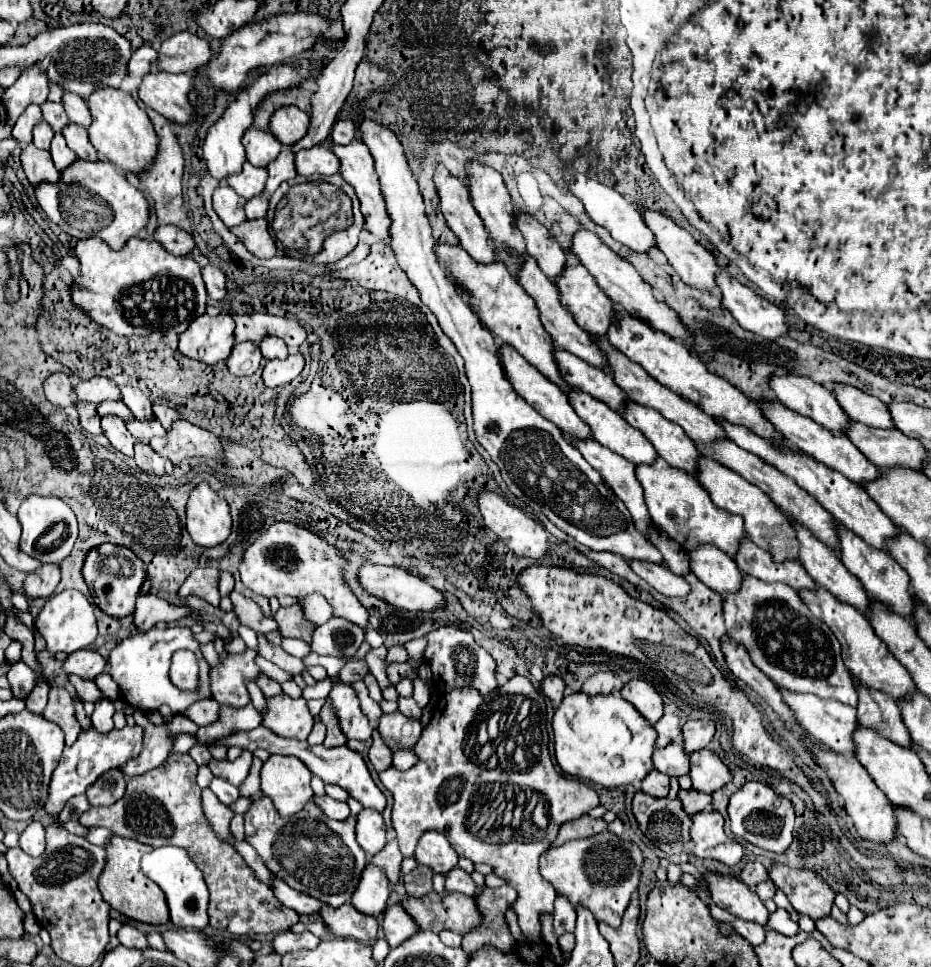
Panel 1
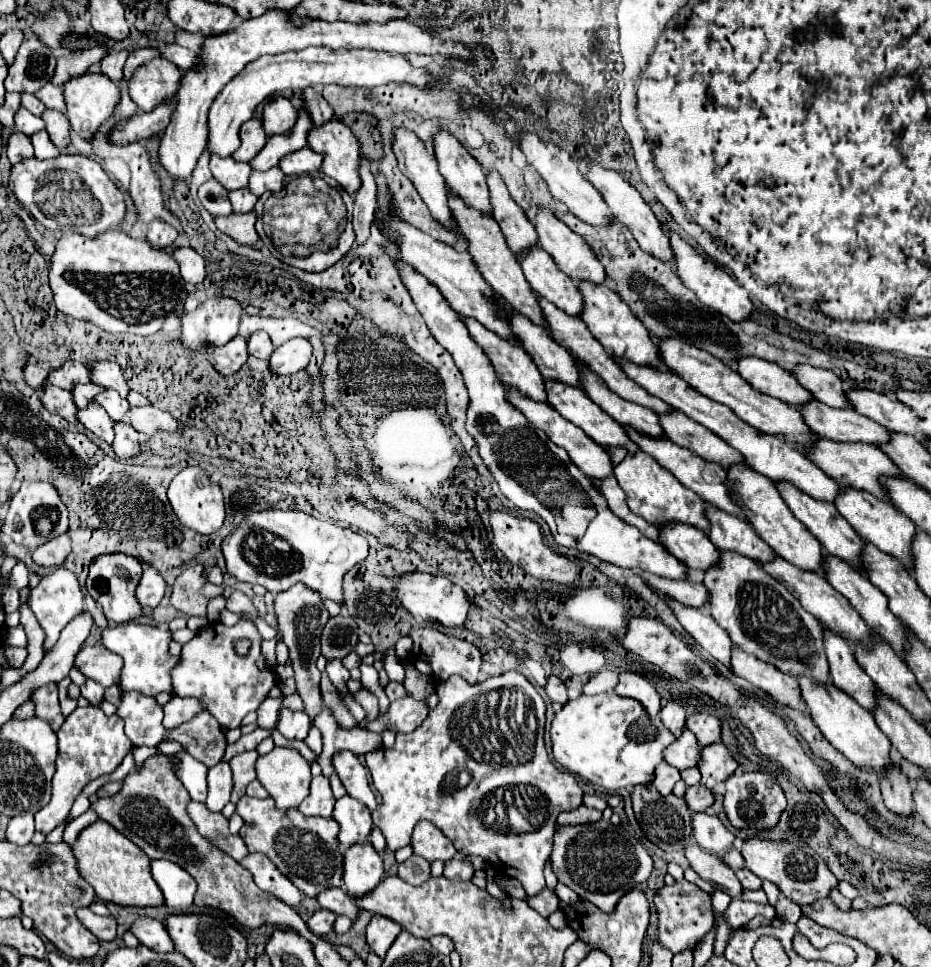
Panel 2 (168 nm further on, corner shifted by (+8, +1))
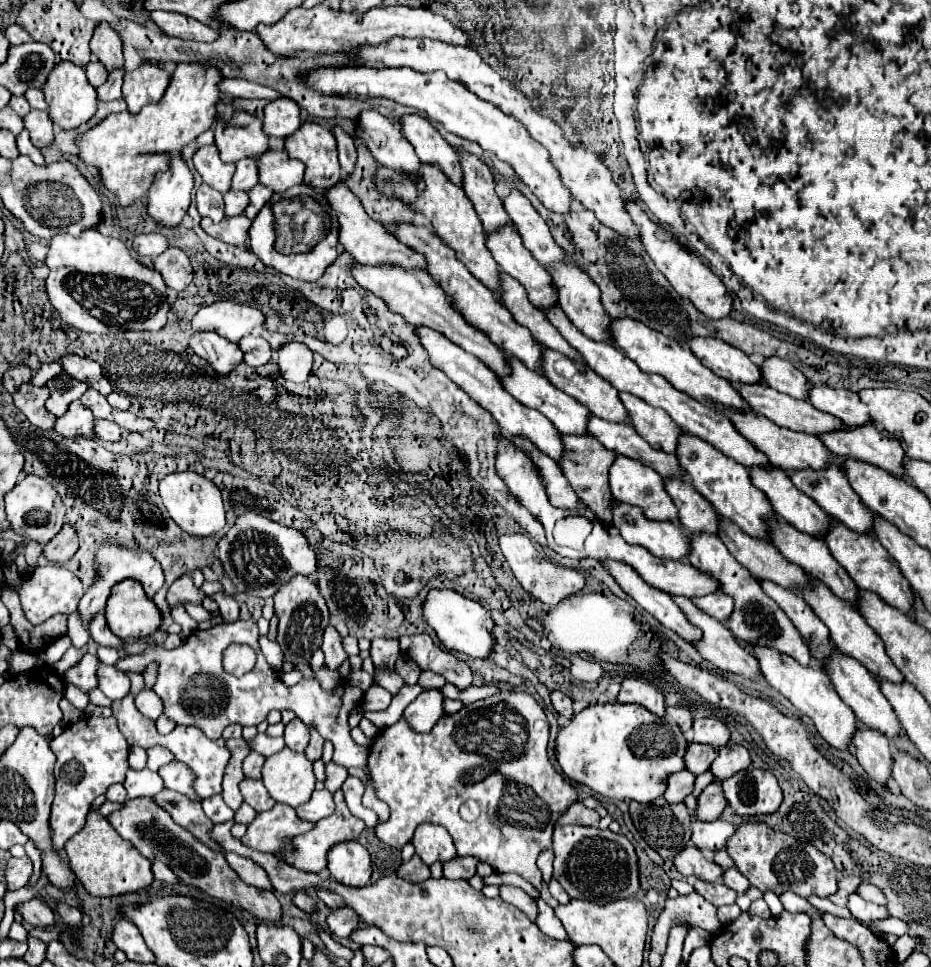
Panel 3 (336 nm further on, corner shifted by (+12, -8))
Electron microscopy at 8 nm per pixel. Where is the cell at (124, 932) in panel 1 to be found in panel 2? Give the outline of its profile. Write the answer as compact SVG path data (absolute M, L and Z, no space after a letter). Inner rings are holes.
M88 907L78 911L78 919L90 929L100 941L116 941L116 919L114 917L98 917Z

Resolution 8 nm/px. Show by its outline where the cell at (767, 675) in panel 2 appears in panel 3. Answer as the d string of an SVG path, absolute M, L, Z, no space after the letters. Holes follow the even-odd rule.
M672 596L672 600L674 600L676 606L684 612L686 620L702 632L702 638L694 642L694 648L700 652L700 656L702 656L704 660L712 662L712 664L714 664L716 668L720 668L720 670L734 672L734 674L742 674L742 676L746 676L746 678L750 678L750 680L754 680L756 676L760 676L760 668L758 668L758 664L756 664L756 658L754 658L750 652L744 652L742 644L736 642L736 638L734 638L732 632L726 628L726 624L722 624L720 620L708 616L708 614L702 612L700 608L696 608L696 606L692 604L690 598L684 598L684 596Z

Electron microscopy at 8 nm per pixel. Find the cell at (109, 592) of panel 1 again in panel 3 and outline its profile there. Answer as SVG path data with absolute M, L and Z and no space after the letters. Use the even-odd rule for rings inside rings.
M124 580L124 584L112 588L106 620L116 636L128 640L152 636L162 624L162 614L136 580Z

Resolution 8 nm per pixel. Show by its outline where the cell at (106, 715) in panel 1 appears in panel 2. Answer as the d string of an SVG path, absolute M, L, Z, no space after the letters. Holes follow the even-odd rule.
M86 679L86 685L82 685L80 689L82 689L82 697L86 697L90 701L90 705L100 707L100 703L104 701L104 687L100 687L98 683L92 683L90 679Z

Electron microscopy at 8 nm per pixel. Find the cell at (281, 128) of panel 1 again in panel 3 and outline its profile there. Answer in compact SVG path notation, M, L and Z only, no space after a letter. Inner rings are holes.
M276 98L264 108L264 132L286 138L300 126L300 106L292 98Z

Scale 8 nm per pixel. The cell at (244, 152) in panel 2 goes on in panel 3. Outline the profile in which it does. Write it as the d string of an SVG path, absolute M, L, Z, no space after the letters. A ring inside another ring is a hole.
M236 110L232 120L220 120L214 128L214 138L224 162L252 158L268 148L268 136L262 130L262 120L246 110Z

